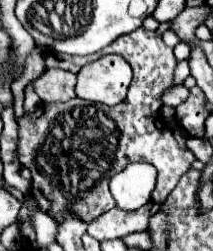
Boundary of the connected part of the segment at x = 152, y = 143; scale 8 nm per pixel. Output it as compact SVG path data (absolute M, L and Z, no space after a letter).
M144 28L134 30L132 34L124 34L116 38L108 48L103 48L100 57L107 54L122 54L124 60L132 66L134 78L128 90L128 96L124 102L116 106L104 106L104 104L94 104L82 98L72 98L68 102L52 102L52 104L40 104L34 112L26 112L22 118L18 118L18 146L16 146L16 158L22 166L26 166L32 172L32 192L34 198L42 206L42 196L48 202L48 214L58 222L64 212L76 214L82 222L92 222L96 216L102 212L114 208L114 198L108 190L108 182L114 174L122 172L128 164L132 162L146 162L152 164L158 170L156 178L156 188L152 192L151 199L156 204L162 204L166 196L176 188L180 176L190 170L190 164L194 162L194 154L190 150L184 150L176 144L170 126L160 120L158 108L160 104L160 94L172 86L174 82L174 70L176 70L176 56L172 48L168 48L162 38L156 32L148 32Z

